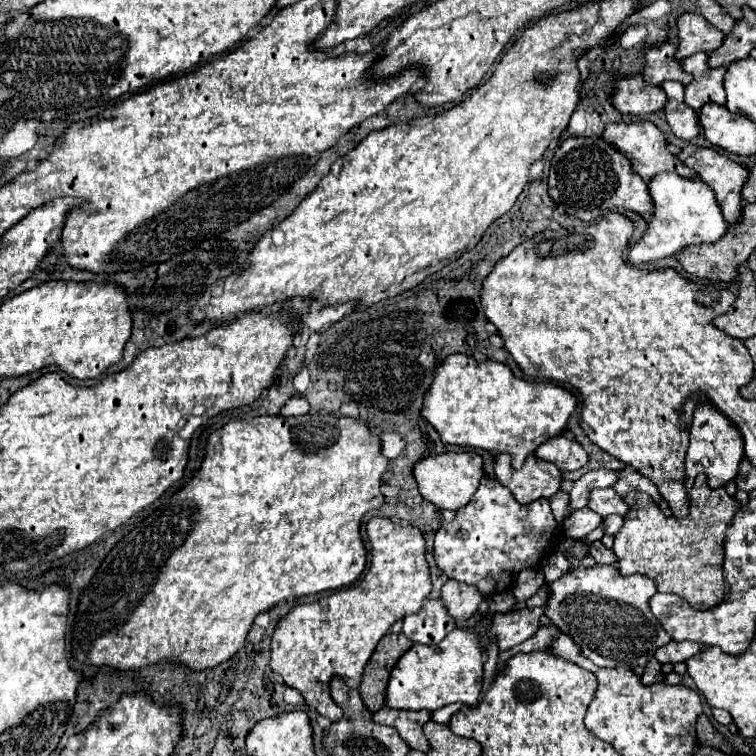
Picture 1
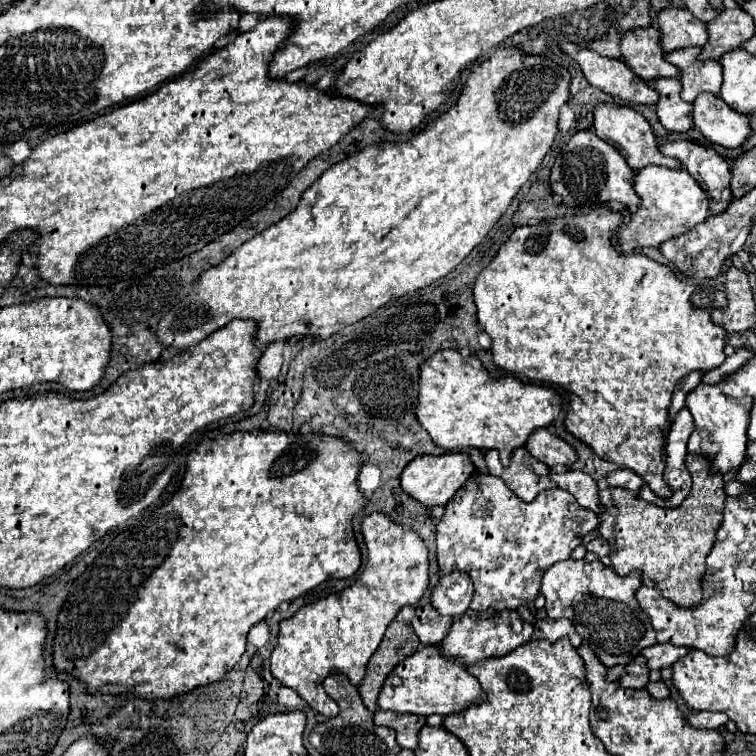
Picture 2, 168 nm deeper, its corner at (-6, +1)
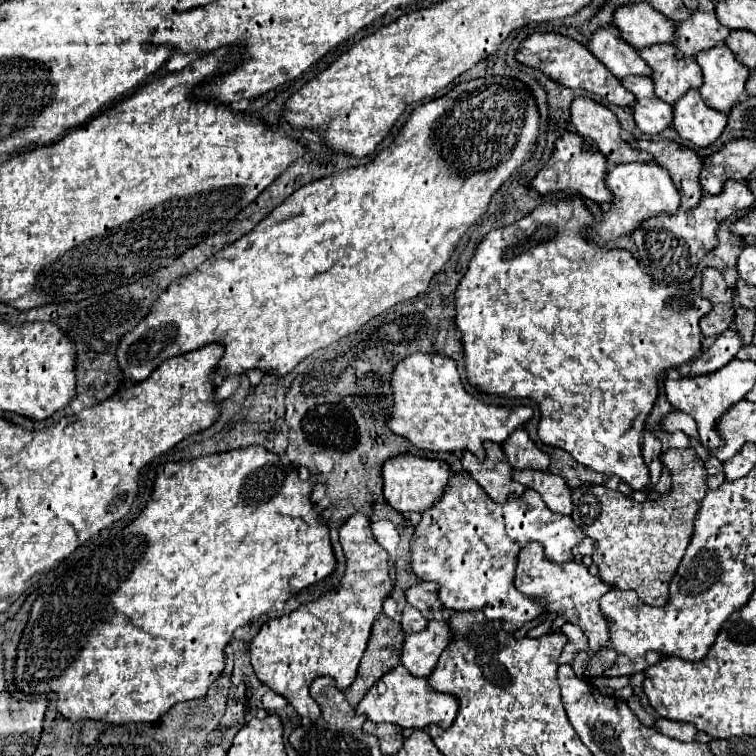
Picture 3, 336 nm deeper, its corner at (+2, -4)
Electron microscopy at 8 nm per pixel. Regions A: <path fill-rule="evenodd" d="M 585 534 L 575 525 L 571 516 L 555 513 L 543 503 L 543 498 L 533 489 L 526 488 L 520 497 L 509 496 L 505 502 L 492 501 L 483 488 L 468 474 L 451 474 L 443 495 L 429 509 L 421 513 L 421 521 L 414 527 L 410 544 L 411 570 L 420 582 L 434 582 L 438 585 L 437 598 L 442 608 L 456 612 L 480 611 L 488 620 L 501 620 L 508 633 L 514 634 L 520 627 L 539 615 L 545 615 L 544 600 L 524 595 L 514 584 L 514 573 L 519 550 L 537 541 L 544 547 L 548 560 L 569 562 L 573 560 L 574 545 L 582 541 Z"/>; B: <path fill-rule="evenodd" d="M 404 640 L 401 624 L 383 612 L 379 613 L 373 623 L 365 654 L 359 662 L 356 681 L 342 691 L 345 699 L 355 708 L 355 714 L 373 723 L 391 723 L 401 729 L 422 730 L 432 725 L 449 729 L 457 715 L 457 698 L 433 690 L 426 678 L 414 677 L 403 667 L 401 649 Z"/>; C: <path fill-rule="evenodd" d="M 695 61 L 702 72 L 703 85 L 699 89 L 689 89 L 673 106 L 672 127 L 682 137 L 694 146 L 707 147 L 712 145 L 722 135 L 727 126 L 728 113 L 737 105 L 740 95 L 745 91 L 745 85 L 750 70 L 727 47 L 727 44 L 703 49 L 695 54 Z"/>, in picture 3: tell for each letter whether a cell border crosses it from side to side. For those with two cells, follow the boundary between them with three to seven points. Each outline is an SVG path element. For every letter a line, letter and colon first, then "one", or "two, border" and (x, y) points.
A: one
B: two, border (400, 664), (397, 664), (385, 673), (353, 707)
C: two, border (698, 90), (700, 97), (708, 106), (727, 114)

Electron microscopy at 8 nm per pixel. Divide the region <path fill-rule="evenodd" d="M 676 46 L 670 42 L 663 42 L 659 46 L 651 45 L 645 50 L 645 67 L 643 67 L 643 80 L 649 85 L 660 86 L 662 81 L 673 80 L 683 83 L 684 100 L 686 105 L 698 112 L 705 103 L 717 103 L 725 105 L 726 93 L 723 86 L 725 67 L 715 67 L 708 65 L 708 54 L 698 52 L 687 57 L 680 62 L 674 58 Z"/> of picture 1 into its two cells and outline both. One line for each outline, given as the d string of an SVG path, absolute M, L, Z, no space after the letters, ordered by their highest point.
M663 42L659 46L651 45L645 50L645 67L643 80L649 85L660 86L662 81L673 80L688 85L693 76L681 67L674 58L676 46L670 42Z
M698 52L680 61L681 67L693 76L688 85L684 85L686 105L698 112L705 103L725 105L726 93L723 86L725 67L708 65L708 54Z

